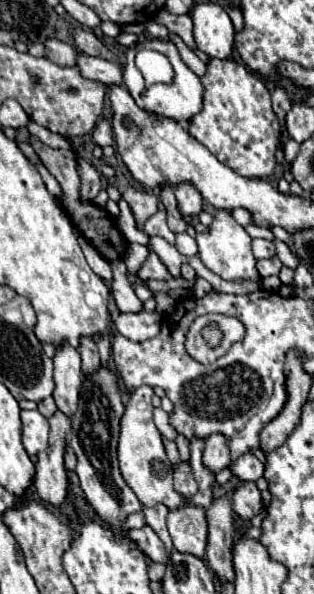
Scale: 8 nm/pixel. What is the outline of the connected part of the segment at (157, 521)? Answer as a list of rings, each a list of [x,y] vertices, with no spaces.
[[[160,504],[160,506],[152,506],[152,508],[144,506],[142,512],[144,512],[144,518],[146,518],[146,524],[148,524],[148,526],[158,534],[158,538],[166,544],[166,550],[172,550],[172,540],[170,540],[170,534],[168,534],[168,530],[166,530],[166,516],[168,516],[170,510],[168,510],[164,504]]]

